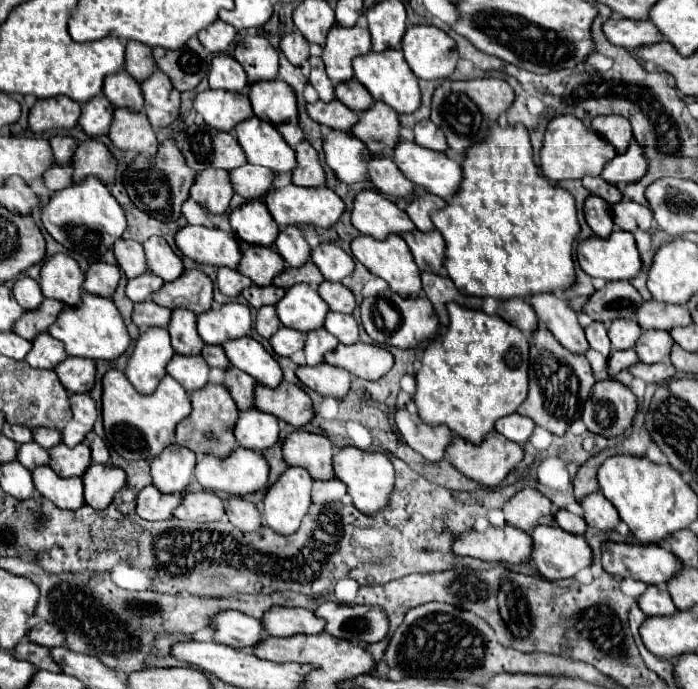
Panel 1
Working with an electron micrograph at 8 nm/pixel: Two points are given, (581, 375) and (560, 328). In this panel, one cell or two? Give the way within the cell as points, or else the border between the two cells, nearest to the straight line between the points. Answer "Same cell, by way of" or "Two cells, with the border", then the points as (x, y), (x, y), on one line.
Two cells, with the border (540, 325), (545, 326), (562, 347), (571, 351), (574, 355), (585, 356)

